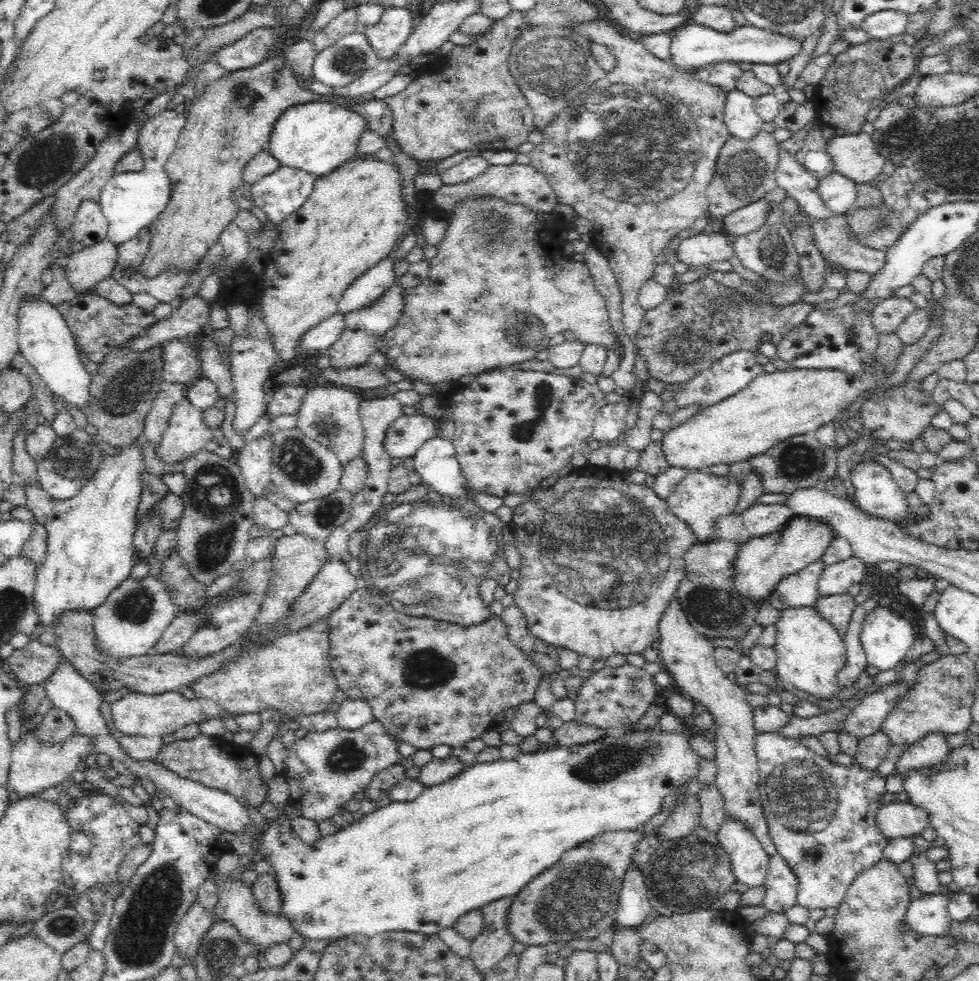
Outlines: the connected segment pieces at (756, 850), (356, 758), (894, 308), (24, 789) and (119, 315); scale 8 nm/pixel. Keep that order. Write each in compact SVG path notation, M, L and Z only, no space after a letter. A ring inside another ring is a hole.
M725 817L717 832L719 846L726 851L736 882L748 888L762 886L766 880L769 854L746 825L732 817Z
M375 720L358 731L346 731L338 726L326 732L307 733L288 749L286 768L282 772L290 789L288 804L302 812L302 818L320 821L336 816L342 804L352 800L356 792L364 791L377 772L400 763L402 756L397 747L398 742ZM368 741L377 748L375 757L362 750Z
M890 297L881 300L872 310L872 325L878 334L895 333L904 319L915 310L915 304L909 298Z
M24 730L19 739L12 744L10 770L8 770L8 782L6 782L8 792L17 792L26 797L55 787L70 779L72 772L77 770L78 762L84 761L89 754L94 752L94 739L76 732L74 736L47 745L44 745L36 736Z
M94 292L79 293L71 301L59 303L55 307L64 317L77 342L77 348L96 364L100 364L106 354L124 345L132 336L140 335L156 322L152 312L134 303L118 306Z

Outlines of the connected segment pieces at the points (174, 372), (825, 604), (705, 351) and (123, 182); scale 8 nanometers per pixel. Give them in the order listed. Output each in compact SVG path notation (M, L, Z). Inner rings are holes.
M178 339L165 344L162 359L163 381L188 386L202 378L198 352Z
M848 593L819 598L815 606L815 610L824 620L832 624L832 627L838 631L838 635L842 639L846 637L855 608L856 602L854 601L854 597Z
M710 275L692 283L682 284L680 290L676 293L668 292L667 299L662 304L656 305L656 308L645 312L635 338L636 352L644 356L651 378L666 384L686 384L688 380L698 376L700 371L706 370L732 351L748 349L748 351L757 353L756 348L764 341L777 346L784 335L790 332L794 326L798 326L814 307L812 303L804 302L788 306L774 306L770 303L753 302L748 295L743 295L740 302L737 302L735 296L739 293L735 289L717 283ZM716 299L724 299L728 303L722 314L713 312Z
M164 110L147 120L137 139L144 159L143 169L139 172L115 174L104 186L98 204L109 224L109 242L118 246L139 236L144 228L148 228L164 212L172 191L170 177L166 175L166 164L176 151L178 136L186 122L185 114L178 114L175 110Z

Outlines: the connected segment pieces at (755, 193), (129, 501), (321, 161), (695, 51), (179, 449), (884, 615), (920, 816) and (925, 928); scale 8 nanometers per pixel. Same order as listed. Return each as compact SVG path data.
M758 132L752 140L739 140L734 136L722 146L716 164L716 172L705 192L708 199L708 211L722 218L739 208L764 199L767 192L777 188L775 171L779 162L779 143L773 134Z
M140 445L122 446L120 453L105 456L90 480L68 500L53 499L43 488L36 485L16 483L24 487L28 510L31 510L35 522L46 527L47 542L44 560L37 568L34 588L34 607L38 623L44 627L54 625L64 612L93 612L101 606L106 598L130 577L130 570L136 564L133 536L136 525L136 509L140 504L142 492L142 474L146 474Z
M324 98L324 101L288 108L274 124L267 150L280 165L296 168L318 178L341 168L354 158L366 130L366 119L360 114L345 108L340 101Z
M689 24L676 29L671 38L670 54L674 66L694 75L698 68L716 62L750 62L750 64L776 65L779 62L789 62L802 49L802 41L790 36L782 36L770 29L756 28L755 25L743 25L731 31L718 32L716 29L700 24Z
M185 396L173 408L169 425L163 432L161 443L155 448L155 453L162 462L174 464L182 462L186 457L192 456L198 451L212 451L222 457L234 460L235 453L227 441L221 428L208 428L203 421L203 411L196 408Z
M878 606L864 618L860 641L867 665L883 672L901 663L916 636L910 622L894 608Z
M889 803L882 805L876 815L876 826L880 834L888 840L919 835L924 828L930 827L928 813L913 804Z
M925 893L921 897L912 898L907 908L905 922L910 928L922 936L943 937L951 929L951 918L948 905L953 893Z

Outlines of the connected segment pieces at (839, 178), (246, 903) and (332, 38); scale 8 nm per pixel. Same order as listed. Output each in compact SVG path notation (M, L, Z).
M836 171L827 172L819 180L819 191L822 201L832 215L839 215L851 208L856 200L856 183Z
M228 876L216 878L218 883L218 904L216 904L215 914L223 921L226 921L238 930L240 936L248 940L252 947L256 948L256 953L264 955L268 946L272 944L280 944L280 942L288 942L294 934L292 925L289 924L281 913L266 914L259 909L255 903L253 894L251 893L251 886L245 884L240 880L230 880Z
M345 8L334 20L312 36L314 49L317 53L322 52L324 48L328 48L343 36L354 31L360 31L357 28L355 8Z

